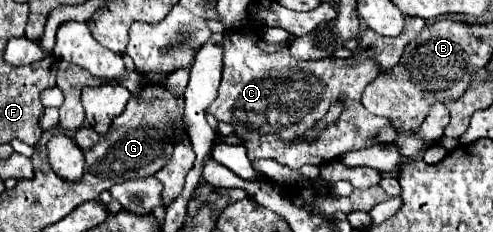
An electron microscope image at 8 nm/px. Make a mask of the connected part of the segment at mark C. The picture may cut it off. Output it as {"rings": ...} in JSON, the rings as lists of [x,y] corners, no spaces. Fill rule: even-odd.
{"rings":[[[230,30],[224,34],[222,62],[222,84],[216,100],[210,104],[210,114],[234,126],[236,134],[244,138],[250,160],[272,158],[298,170],[304,164],[334,160],[350,150],[392,144],[398,136],[398,130],[388,124],[388,120],[368,114],[360,102],[368,82],[382,74],[372,58],[298,62],[290,56],[288,46],[280,46],[276,52],[264,52],[248,32]],[[338,100],[344,100],[338,122],[324,128],[316,140],[306,138],[306,132],[312,130]]]}

